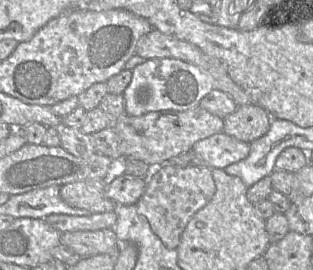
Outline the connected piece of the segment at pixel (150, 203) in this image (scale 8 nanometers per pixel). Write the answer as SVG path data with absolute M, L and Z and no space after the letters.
M163 164L154 167L147 179L144 194L135 205L137 213L148 220L152 231L162 243L168 249L177 249L188 222L213 198L215 192L216 186L210 167Z

